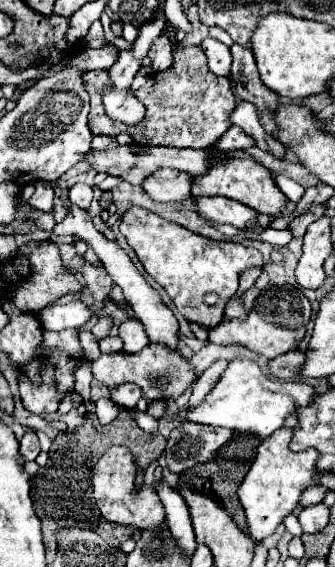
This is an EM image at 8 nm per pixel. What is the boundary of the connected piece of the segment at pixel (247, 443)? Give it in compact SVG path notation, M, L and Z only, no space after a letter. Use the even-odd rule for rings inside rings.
M237 432L235 440L231 444L227 444L227 448L219 450L219 454L215 454L215 458L207 464L195 466L191 470L185 470L183 474L179 474L179 482L191 486L193 490L213 498L241 528L241 532L249 532L247 524L245 524L245 512L241 508L241 502L237 500L237 488L241 486L241 480L245 478L245 472L249 472L251 464L253 464L253 456L257 454L257 446L261 444L259 436L253 436L249 432Z

